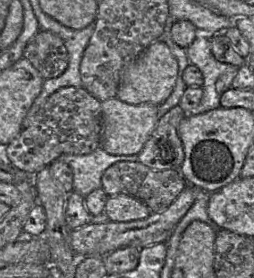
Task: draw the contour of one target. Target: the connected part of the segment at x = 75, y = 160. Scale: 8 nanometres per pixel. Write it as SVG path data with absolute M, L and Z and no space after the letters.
M99 147L89 154L62 154L58 159L68 164L73 171L73 191L85 198L93 190L102 188L102 176L107 168L120 161L138 161L138 155L111 155Z

